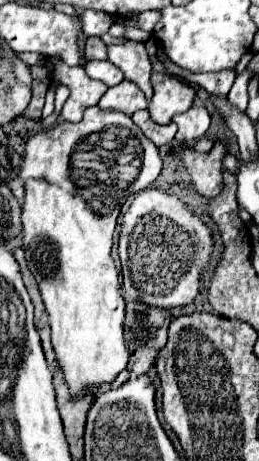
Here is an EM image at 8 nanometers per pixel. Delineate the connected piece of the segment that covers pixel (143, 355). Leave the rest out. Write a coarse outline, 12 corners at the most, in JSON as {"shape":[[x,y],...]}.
{"shape":[[127,302],[129,364],[111,388],[149,370],[167,342],[169,310]]}

